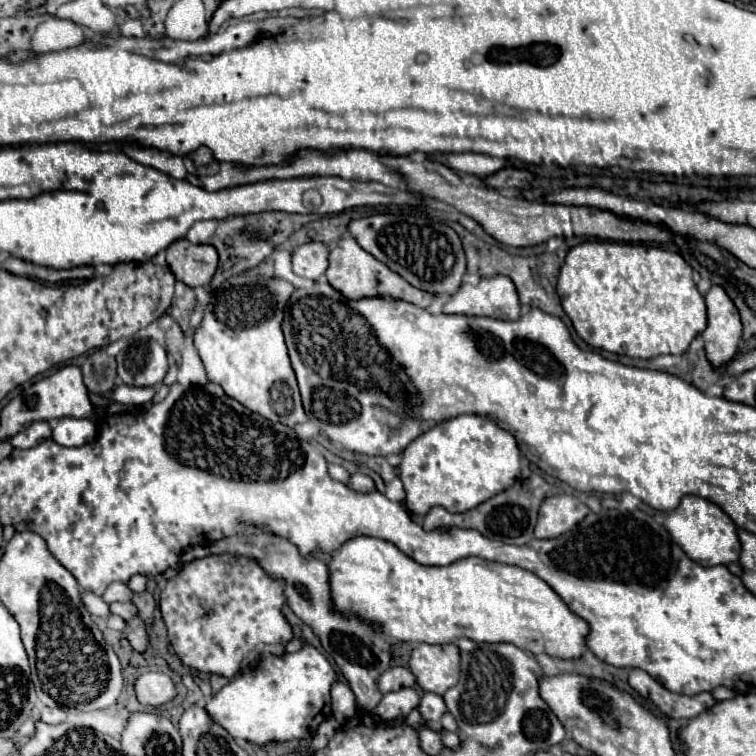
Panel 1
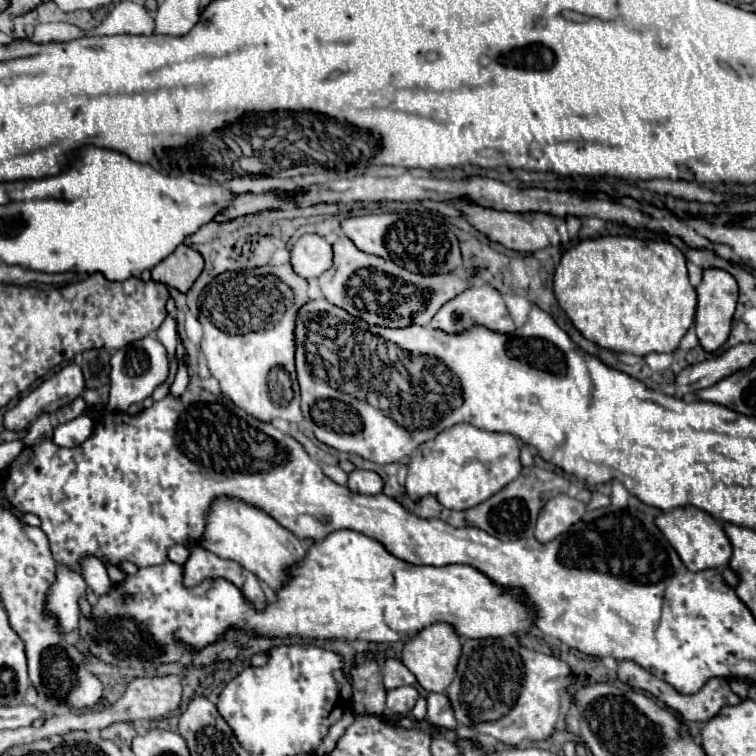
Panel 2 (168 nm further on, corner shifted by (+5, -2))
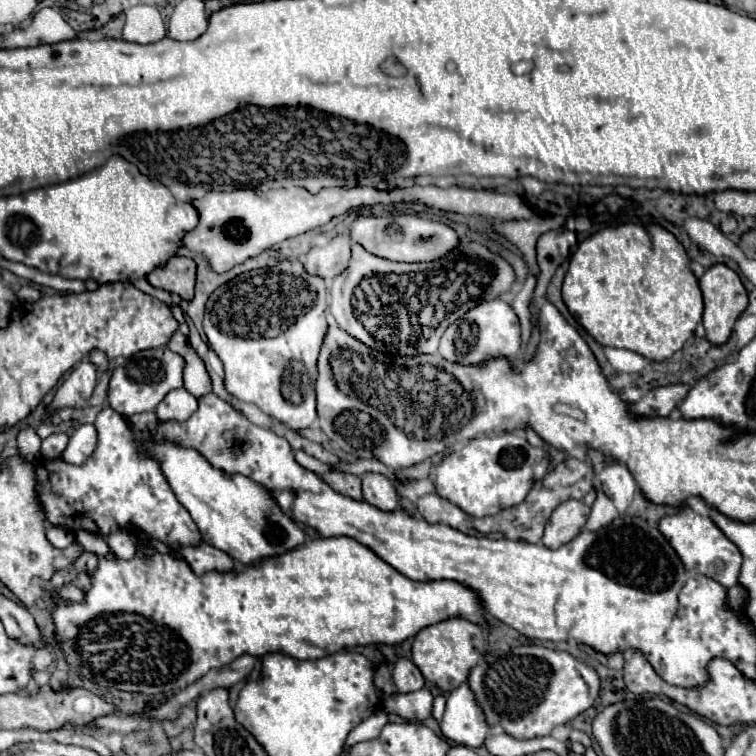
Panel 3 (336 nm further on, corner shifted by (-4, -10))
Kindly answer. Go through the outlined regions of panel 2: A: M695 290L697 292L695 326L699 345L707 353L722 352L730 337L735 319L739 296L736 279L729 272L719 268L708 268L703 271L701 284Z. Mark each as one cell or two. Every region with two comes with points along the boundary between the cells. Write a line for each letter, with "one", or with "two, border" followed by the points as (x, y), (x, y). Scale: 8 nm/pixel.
A: one

